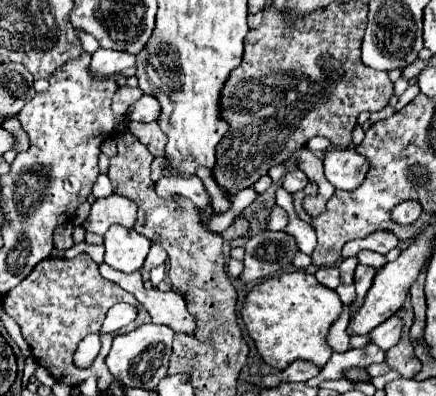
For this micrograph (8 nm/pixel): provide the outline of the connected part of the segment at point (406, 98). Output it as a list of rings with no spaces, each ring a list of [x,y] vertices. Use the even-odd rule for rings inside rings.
[[[416,84],[410,85],[407,90],[399,96],[398,103],[395,108],[397,111],[402,109],[406,104],[410,103],[418,94],[420,93],[420,89]]]

